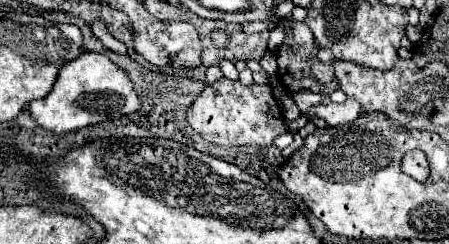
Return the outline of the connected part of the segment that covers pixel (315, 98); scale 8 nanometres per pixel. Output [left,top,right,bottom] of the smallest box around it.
[293,91,329,113]

